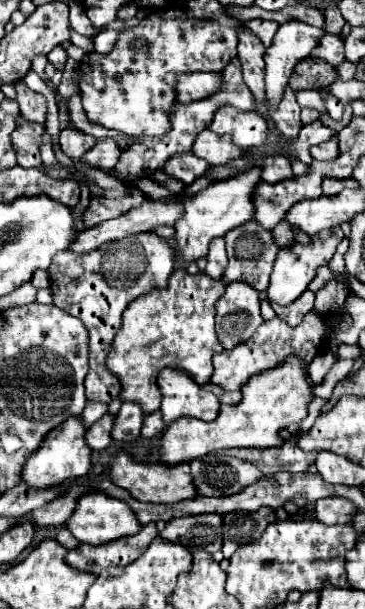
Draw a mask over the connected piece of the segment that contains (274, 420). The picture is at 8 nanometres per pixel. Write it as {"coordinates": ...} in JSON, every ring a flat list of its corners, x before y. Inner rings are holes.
{"coordinates":[[283,363,275,371,263,371,243,385,243,399,235,407,221,405,219,419,215,423,203,423,201,419,177,419,167,425,159,443,159,461,173,467,193,459,201,459,207,453,231,447,255,447,269,449,284,443,280,431,289,423,301,423,307,417,307,407,313,401,309,387,309,375,303,363]]}

